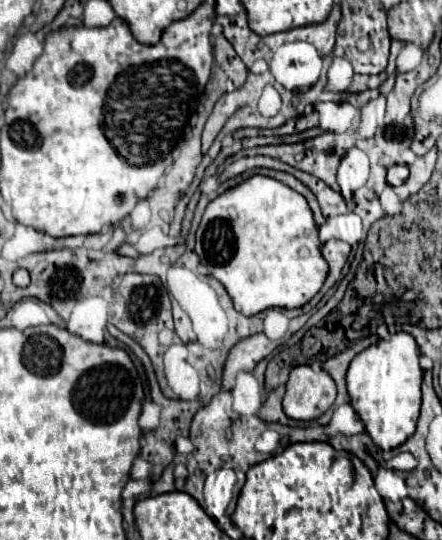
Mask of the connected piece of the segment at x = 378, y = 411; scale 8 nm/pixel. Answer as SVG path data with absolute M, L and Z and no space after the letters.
M394 333L390 339L380 339L364 349L348 367L346 387L350 405L362 419L366 433L382 451L402 445L416 431L422 401L422 369L418 365L418 357L414 337L408 333Z

